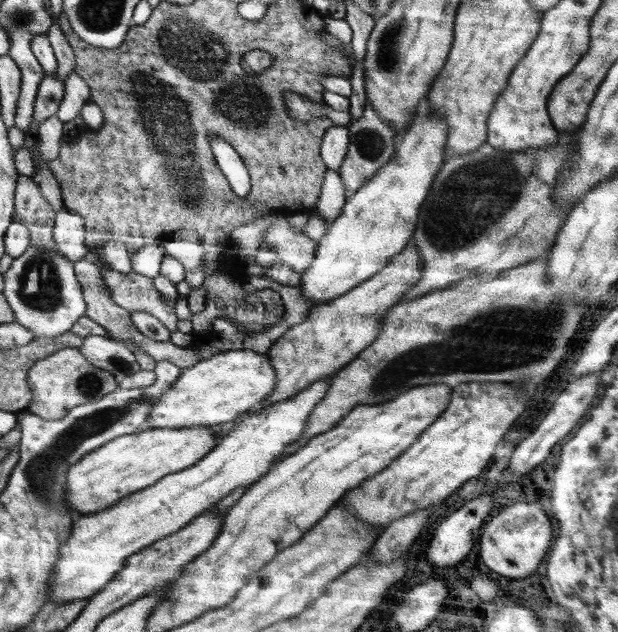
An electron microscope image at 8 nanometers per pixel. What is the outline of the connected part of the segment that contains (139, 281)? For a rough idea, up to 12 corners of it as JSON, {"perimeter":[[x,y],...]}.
{"perimeter":[[88,251],[111,298],[129,312],[145,311],[171,332],[178,316],[153,277],[120,273]]}

